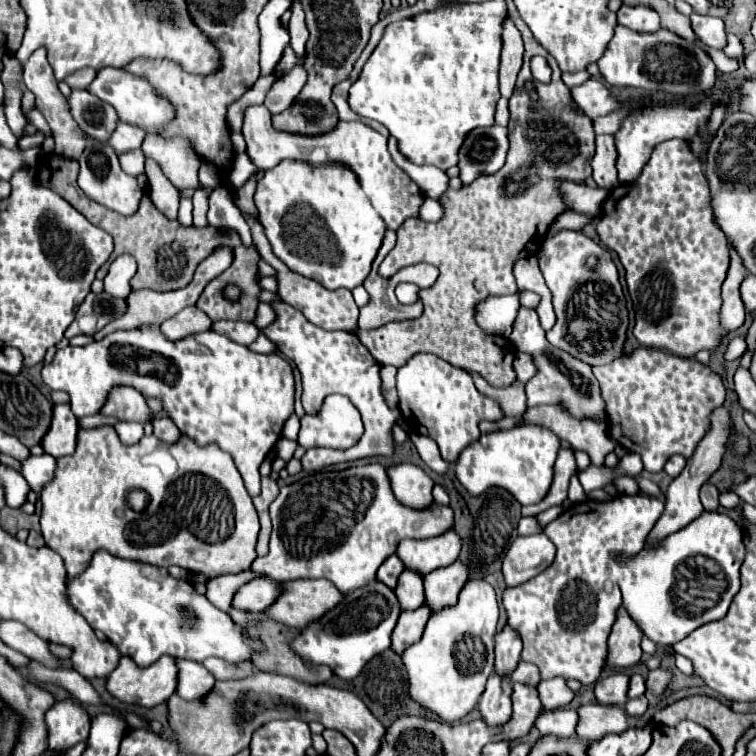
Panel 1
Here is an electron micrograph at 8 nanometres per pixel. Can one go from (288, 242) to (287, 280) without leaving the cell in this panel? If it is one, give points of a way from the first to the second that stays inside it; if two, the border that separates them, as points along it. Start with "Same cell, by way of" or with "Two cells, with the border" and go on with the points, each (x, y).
Two cells, with the border (257, 214), (274, 254), (292, 272), (316, 280), (318, 284), (321, 284), (328, 290), (347, 288), (352, 291)

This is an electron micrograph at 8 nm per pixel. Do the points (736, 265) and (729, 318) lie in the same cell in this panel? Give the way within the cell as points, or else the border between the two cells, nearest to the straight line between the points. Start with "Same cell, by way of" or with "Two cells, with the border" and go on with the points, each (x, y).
Same cell, by way of (726, 292)

